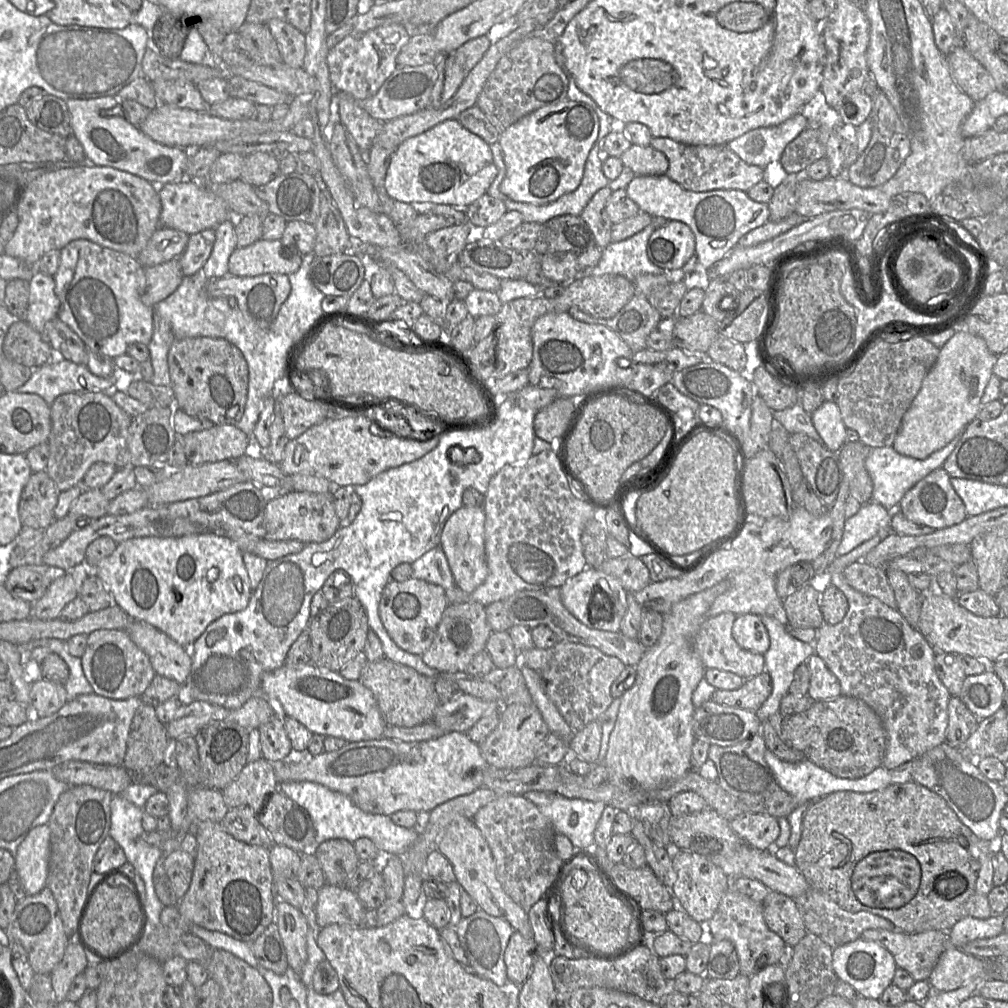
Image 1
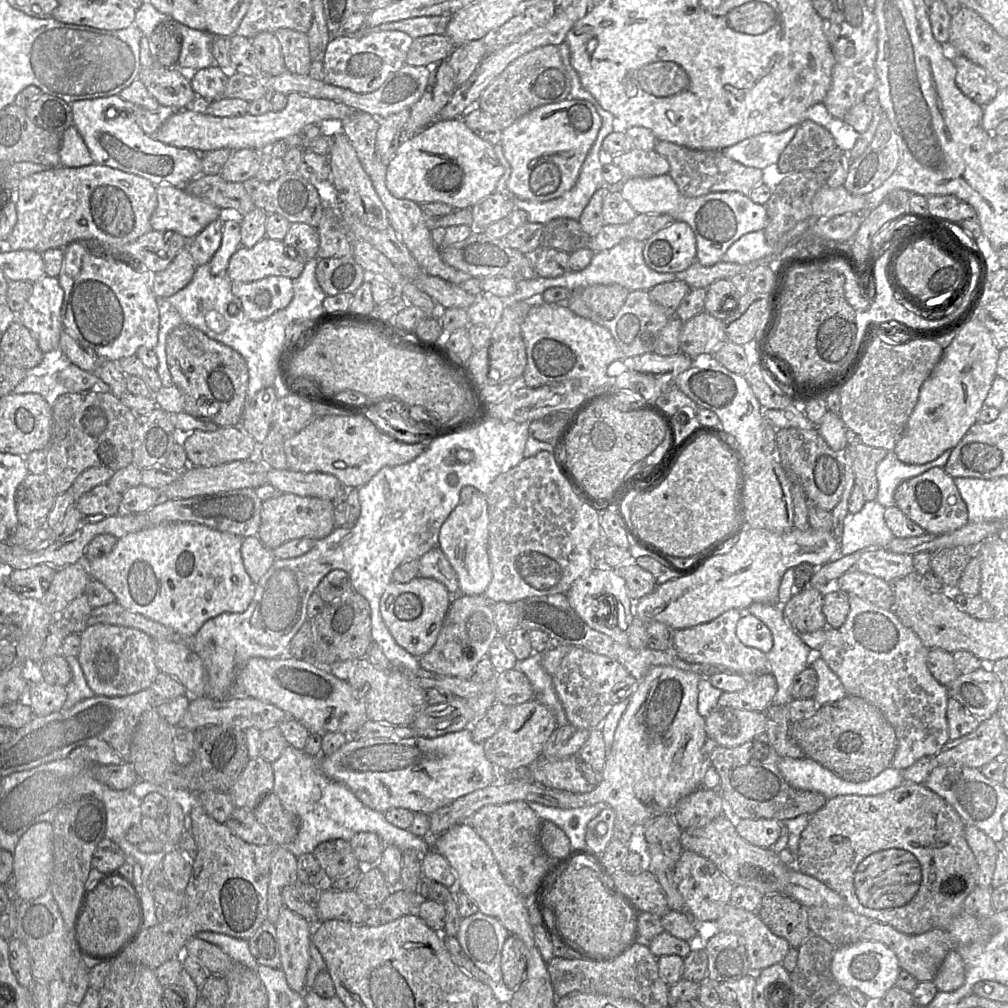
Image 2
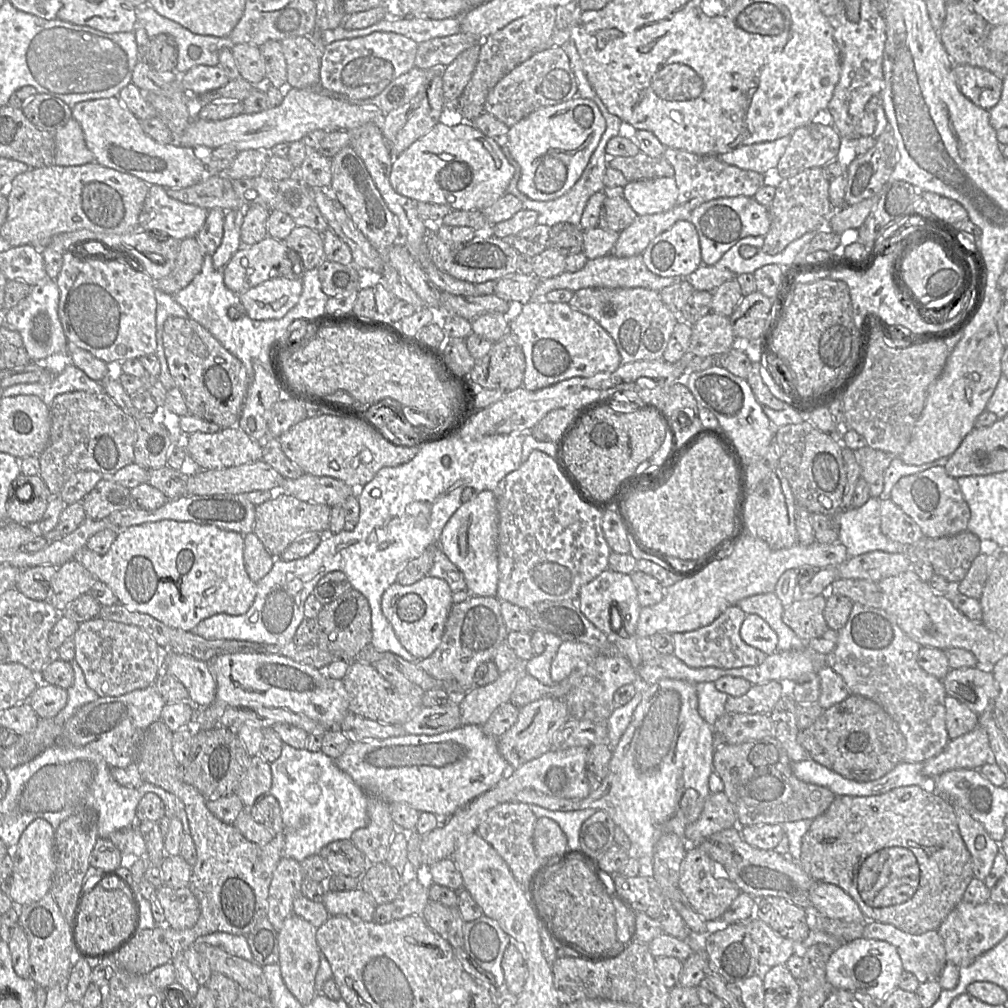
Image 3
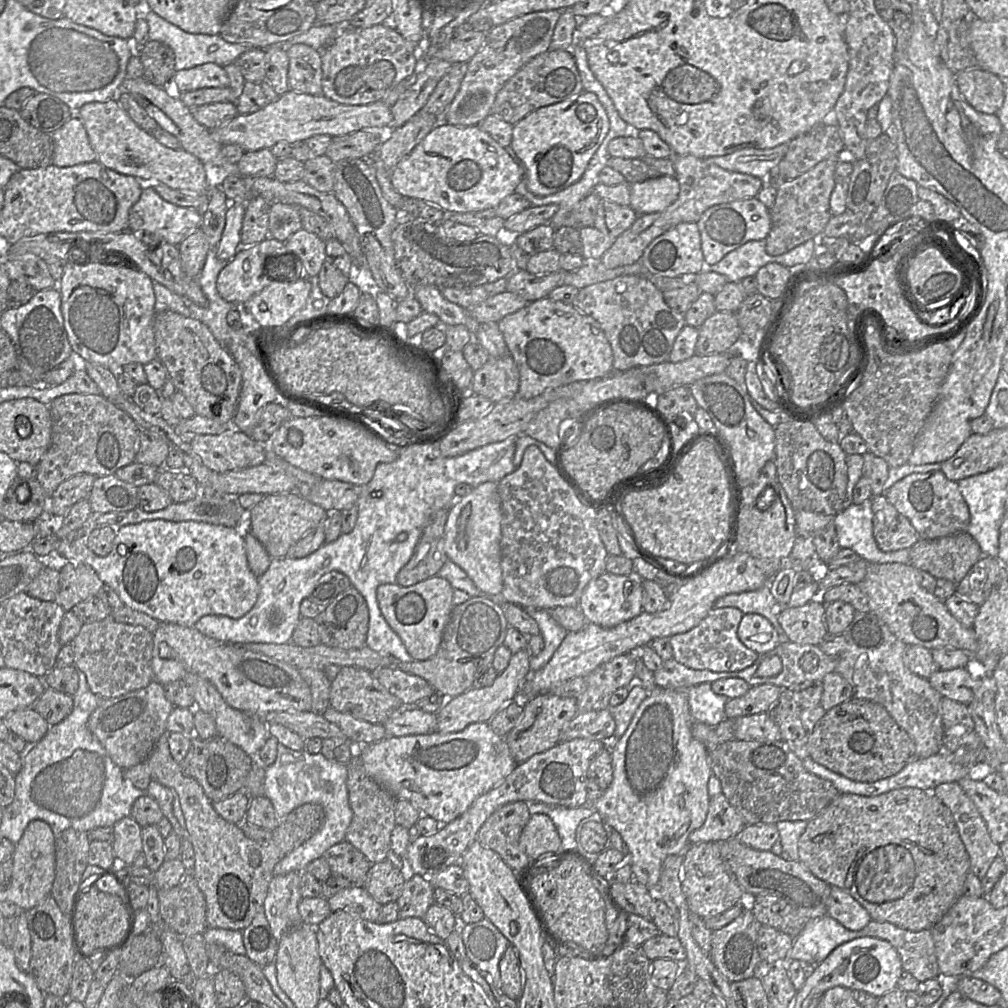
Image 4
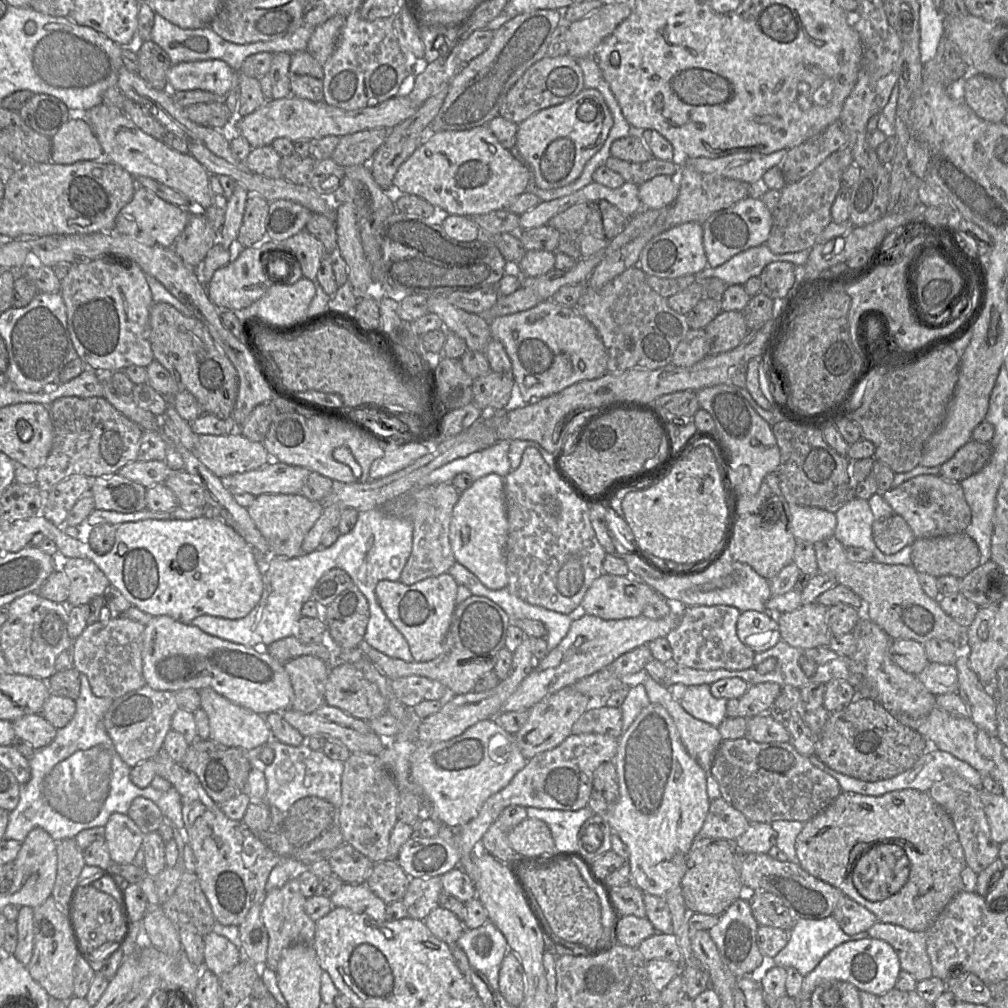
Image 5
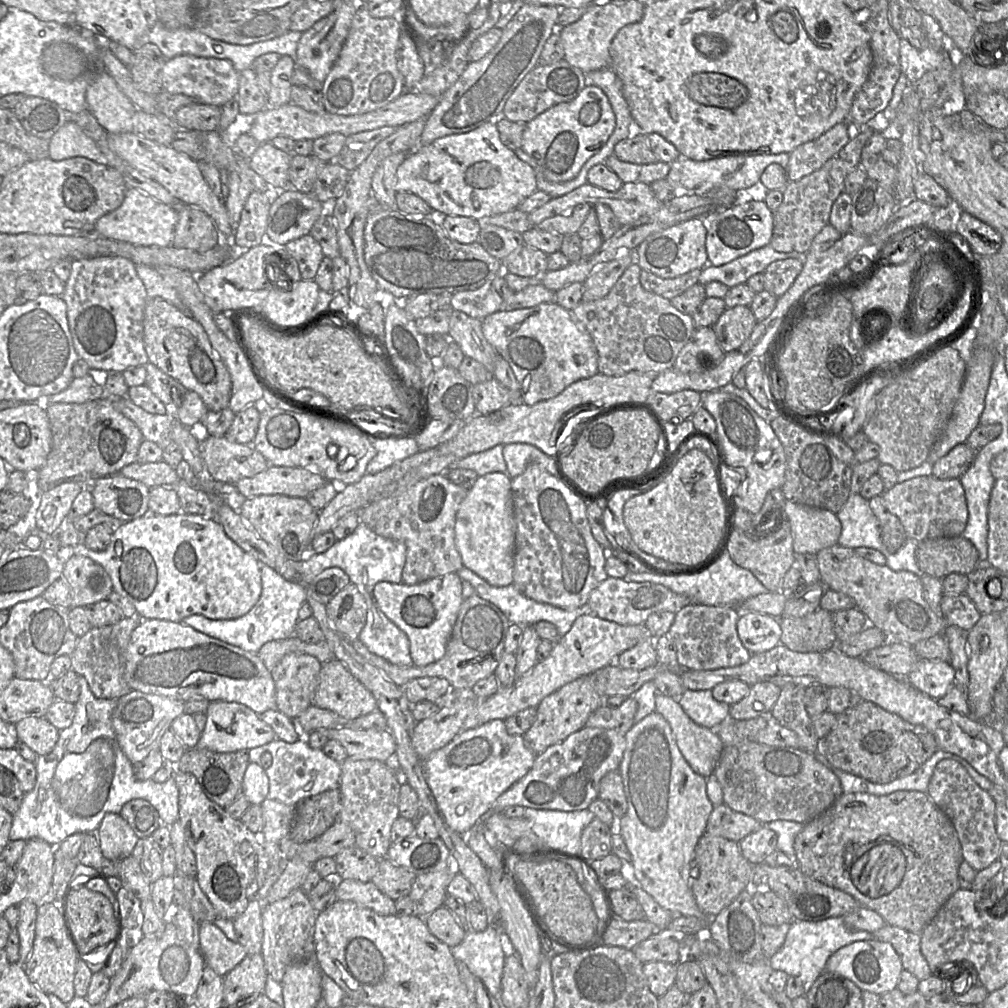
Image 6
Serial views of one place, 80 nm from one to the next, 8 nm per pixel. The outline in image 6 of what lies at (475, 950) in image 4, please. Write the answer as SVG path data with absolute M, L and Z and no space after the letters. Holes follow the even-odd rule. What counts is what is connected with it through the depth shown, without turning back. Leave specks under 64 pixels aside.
M490 926L482 932L467 931L463 941L451 948L451 951L456 961L465 963L470 972L480 979L486 989L499 1001L505 958L509 954L505 933L499 933Z

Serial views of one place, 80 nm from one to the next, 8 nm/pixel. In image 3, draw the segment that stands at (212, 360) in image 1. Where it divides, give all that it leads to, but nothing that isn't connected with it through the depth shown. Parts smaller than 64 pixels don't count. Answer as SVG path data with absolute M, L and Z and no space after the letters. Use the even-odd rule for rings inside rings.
M169 317L164 323L163 348L169 372L181 391L189 414L222 428L236 426L248 389L242 362L191 318Z

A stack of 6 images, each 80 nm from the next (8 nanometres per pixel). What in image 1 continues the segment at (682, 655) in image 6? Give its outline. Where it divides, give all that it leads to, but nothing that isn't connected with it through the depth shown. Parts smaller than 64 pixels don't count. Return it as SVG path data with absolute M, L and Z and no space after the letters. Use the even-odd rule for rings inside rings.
M724 612L708 618L694 637L693 650L699 656L705 668L732 672L744 680L748 680L765 671L765 658L762 654L741 648L734 640L732 627L736 617L732 612Z

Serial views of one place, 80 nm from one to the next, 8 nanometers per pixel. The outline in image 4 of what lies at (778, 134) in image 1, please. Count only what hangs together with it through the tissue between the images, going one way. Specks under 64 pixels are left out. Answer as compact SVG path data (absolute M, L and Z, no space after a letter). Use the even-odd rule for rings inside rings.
M783 143L770 149L744 148L724 156L709 157L706 160L727 171L760 178L764 180L765 185L765 179L776 170L788 150L788 145L789 143Z

